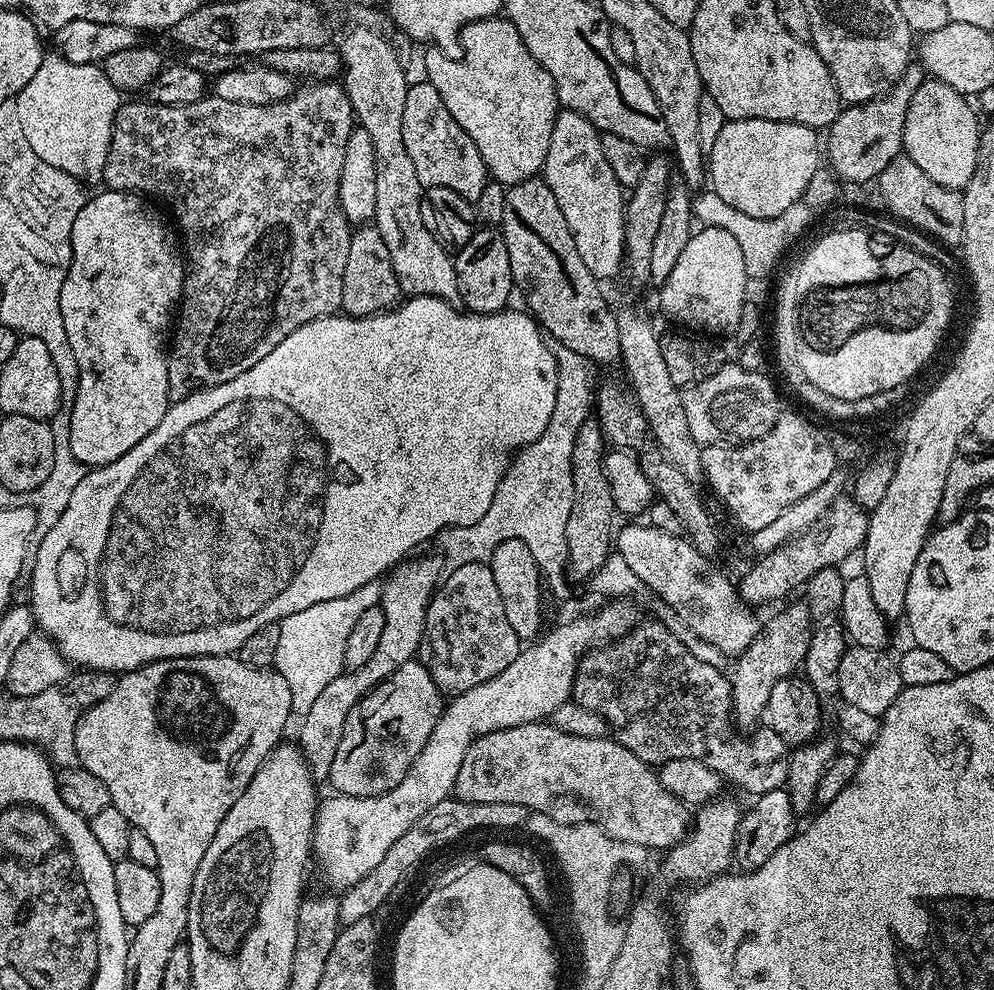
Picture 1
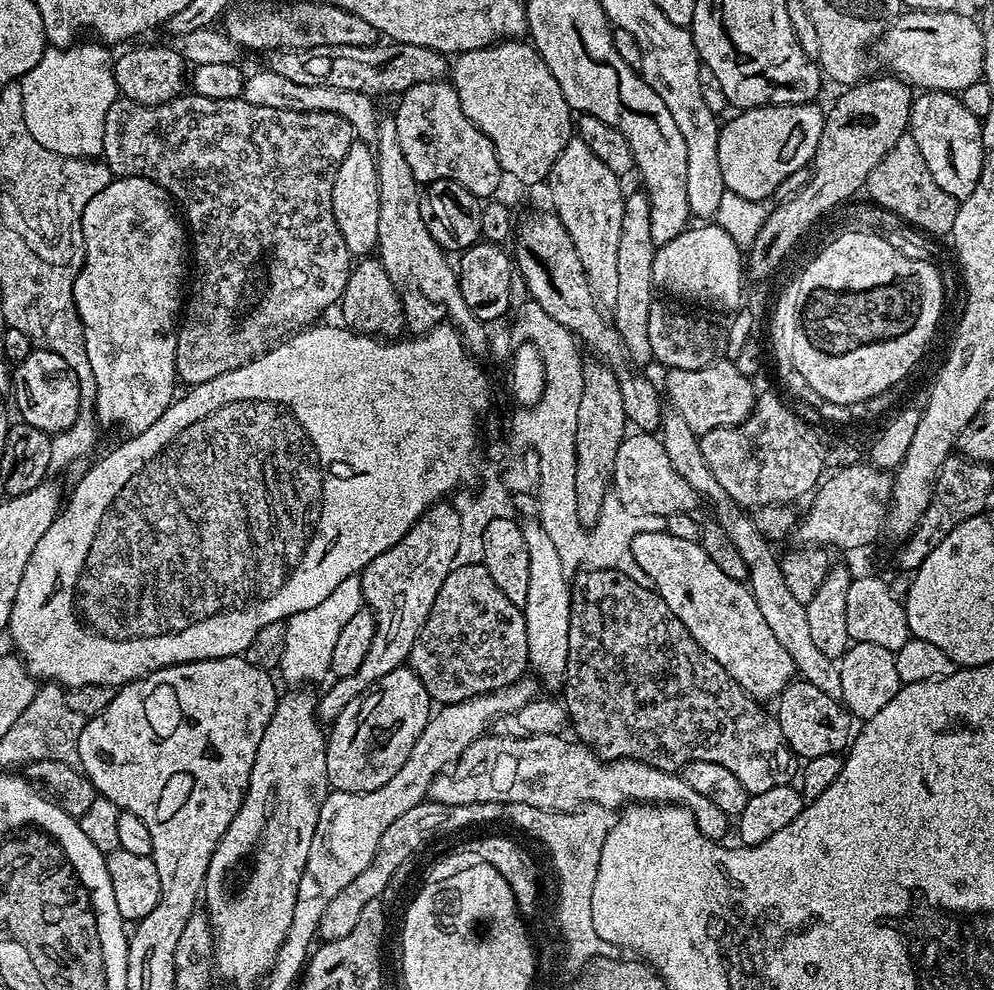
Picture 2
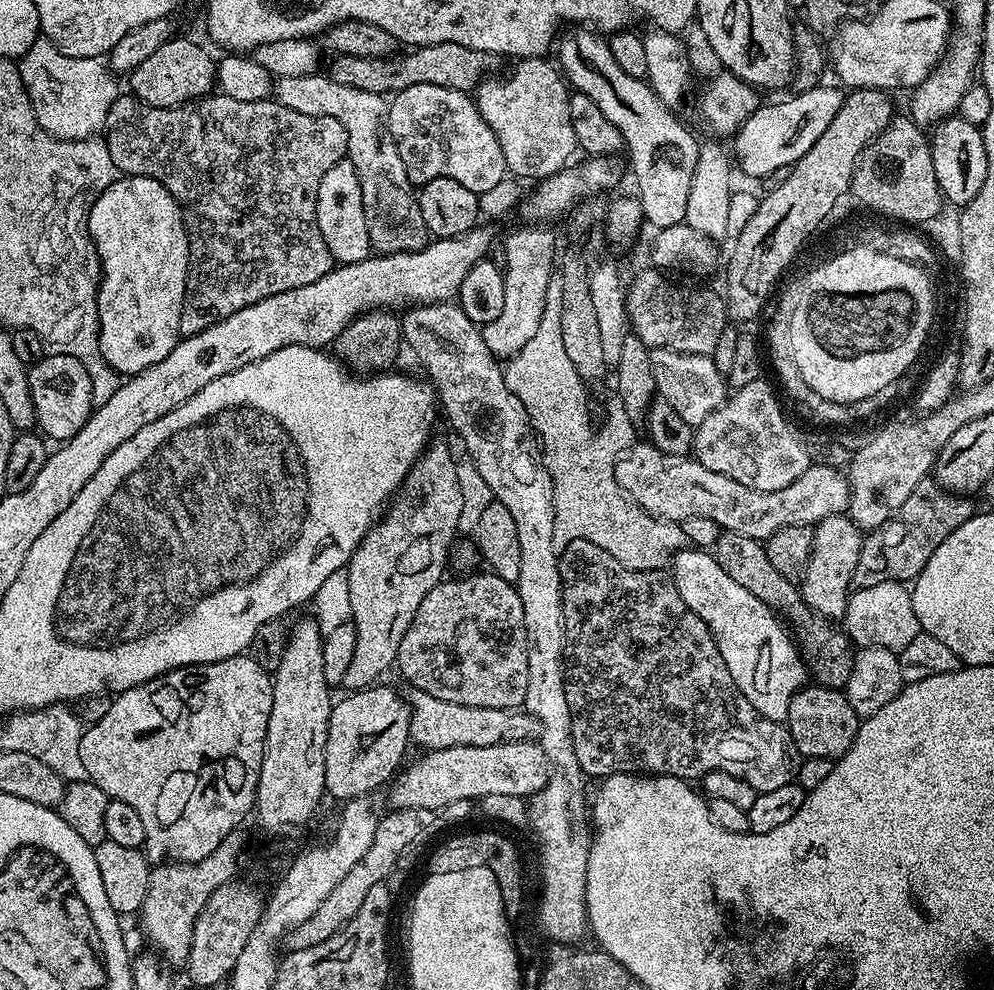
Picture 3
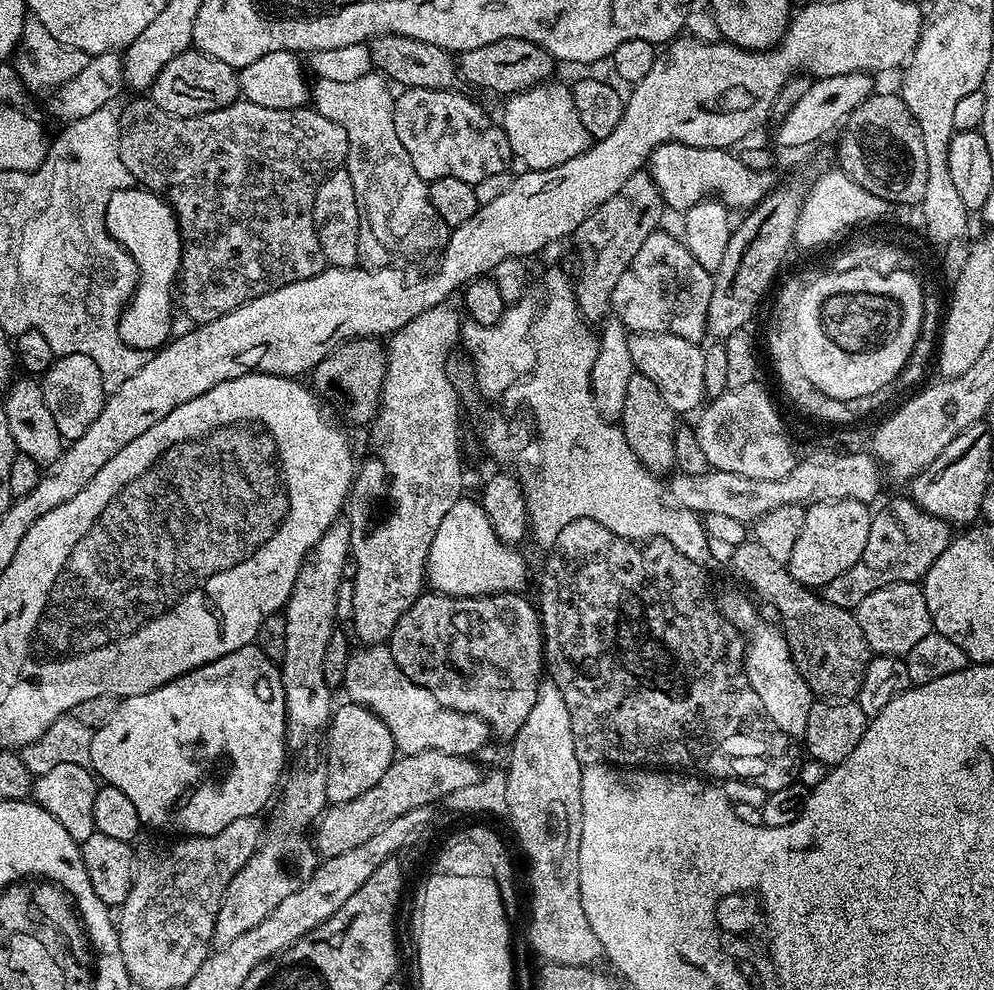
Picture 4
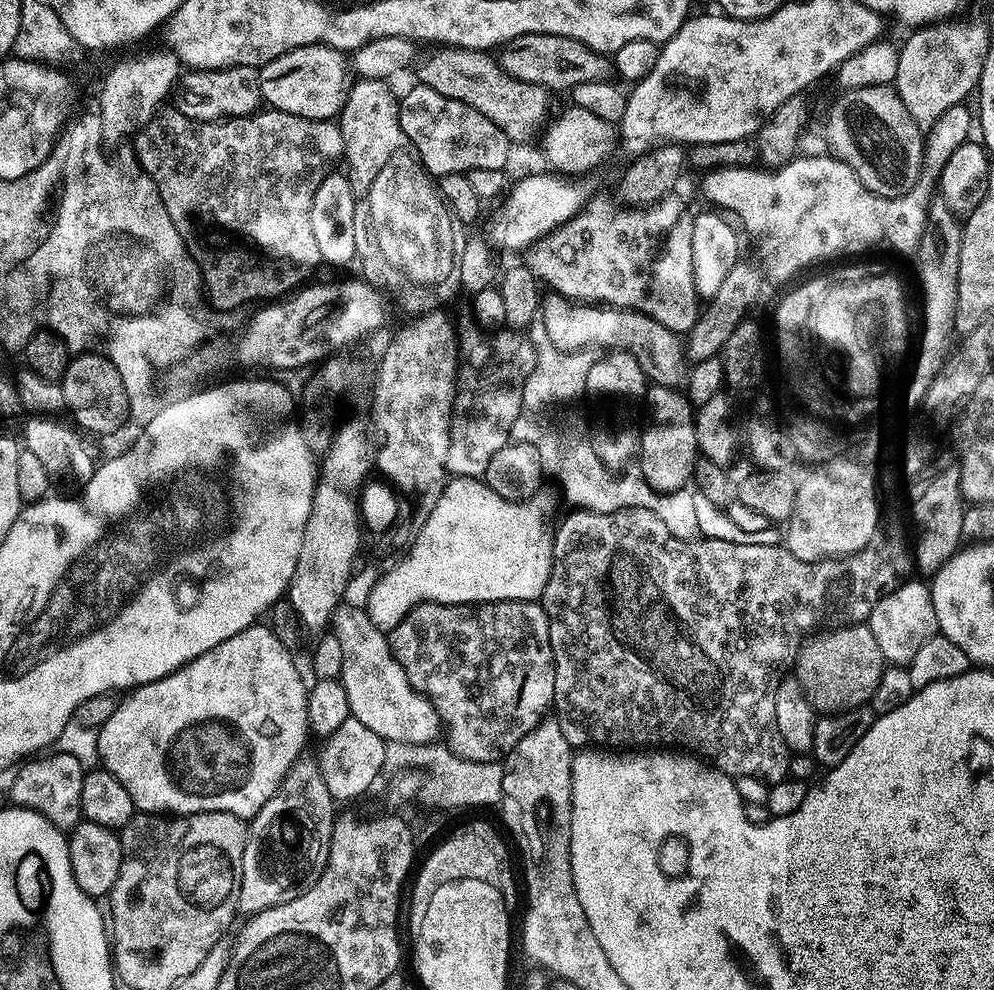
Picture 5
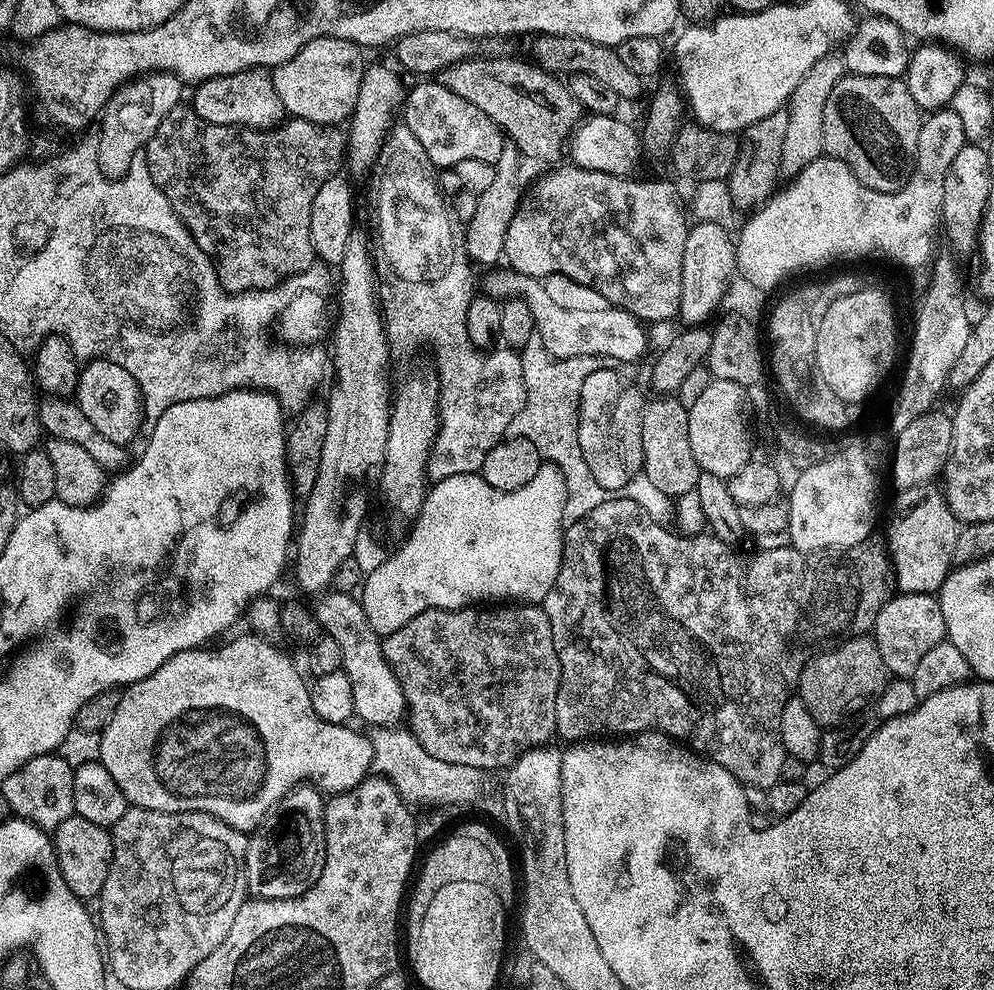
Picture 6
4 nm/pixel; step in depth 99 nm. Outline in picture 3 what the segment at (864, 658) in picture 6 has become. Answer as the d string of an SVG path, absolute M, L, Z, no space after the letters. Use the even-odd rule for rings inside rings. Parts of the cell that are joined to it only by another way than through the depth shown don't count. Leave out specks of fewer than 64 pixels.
M721 531L714 547L714 555L718 566L722 566L722 570L726 570L726 574L730 574L734 582L738 582L738 586L750 590L754 598L758 598L783 617L800 649L805 669L810 673L811 679L813 676L816 679L813 681L822 688L843 689L844 683L850 678L854 655L854 645L848 639L848 633L837 627L833 621L818 615L801 596L799 587L774 570L773 563L767 557L765 545L737 532Z

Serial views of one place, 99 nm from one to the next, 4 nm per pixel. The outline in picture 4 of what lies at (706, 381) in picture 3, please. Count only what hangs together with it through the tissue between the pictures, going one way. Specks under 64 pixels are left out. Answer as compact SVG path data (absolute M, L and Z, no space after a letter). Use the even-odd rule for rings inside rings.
M634 332L629 335L628 349L633 369L639 375L650 378L654 386L658 386L662 398L666 398L676 413L695 413L705 403L706 358L704 348L697 341L678 338L678 334L665 332Z

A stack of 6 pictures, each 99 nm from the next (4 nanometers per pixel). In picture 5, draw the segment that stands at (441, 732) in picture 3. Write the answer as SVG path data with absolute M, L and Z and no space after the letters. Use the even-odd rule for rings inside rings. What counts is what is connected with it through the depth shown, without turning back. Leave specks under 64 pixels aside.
M341 606L332 616L330 625L331 635L338 638L342 645L342 670L340 671L340 684L346 690L346 702L351 719L362 722L369 730L374 730L386 742L394 744L431 744L441 735L442 725L440 715L434 706L420 692L415 692L392 653L388 644L388 637L374 622L370 622L367 611L362 608Z

